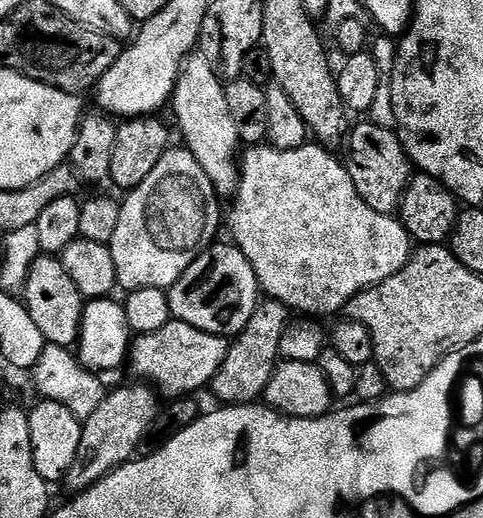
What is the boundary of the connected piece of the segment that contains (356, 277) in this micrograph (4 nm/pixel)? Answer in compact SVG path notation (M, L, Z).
M314 141L307 142L305 147L297 147L291 151L281 151L269 145L254 145L247 151L250 152L247 155L245 152L240 159L238 189L232 199L234 204L228 207L228 227L230 223L231 235L229 238L234 246L244 253L244 257L248 257L248 261L258 278L258 286L263 296L280 301L290 308L291 312L301 313L306 317L323 317L322 315L334 314L337 316L346 308L348 301L352 301L354 295L358 295L364 289L400 273L400 269L406 267L412 254L410 234L402 228L401 222L397 218L376 213L376 209L372 209L363 201L360 193L356 193L356 185L352 185L352 177L346 171L345 162L334 156L337 154L331 153L327 148Z

